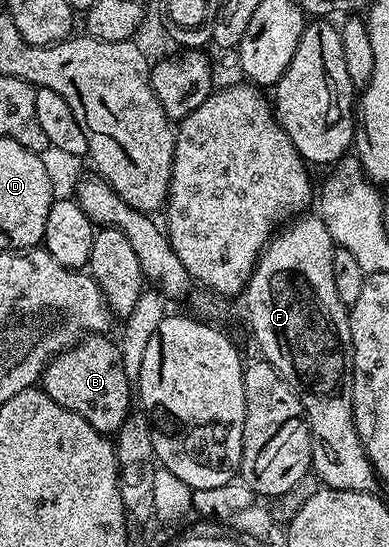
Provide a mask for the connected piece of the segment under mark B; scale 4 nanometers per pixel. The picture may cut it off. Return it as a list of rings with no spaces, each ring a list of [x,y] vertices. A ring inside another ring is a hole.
[[[90,334],[76,346],[64,350],[50,362],[39,379],[47,396],[63,408],[83,416],[91,428],[106,436],[116,435],[131,411],[129,404],[129,382],[123,370],[121,348],[116,341],[102,334]]]

